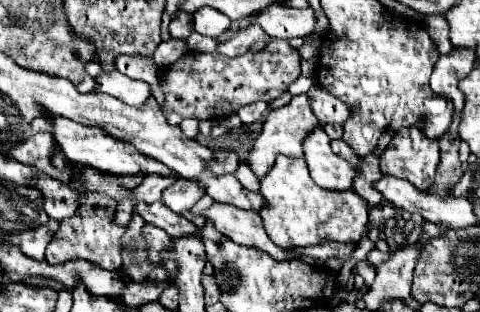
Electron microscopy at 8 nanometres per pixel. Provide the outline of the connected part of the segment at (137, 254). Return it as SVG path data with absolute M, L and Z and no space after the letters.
M133 213L133 219L129 221L129 225L125 227L123 233L123 265L121 269L127 269L127 273L131 273L131 277L135 277L135 281L147 281L147 277L151 277L155 281L164 282L167 277L165 269L151 269L151 265L147 265L147 253L143 253L143 217L139 217L139 213Z

